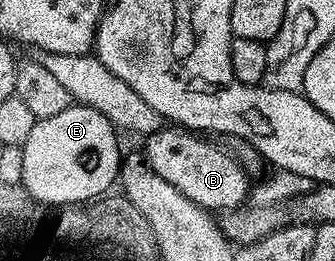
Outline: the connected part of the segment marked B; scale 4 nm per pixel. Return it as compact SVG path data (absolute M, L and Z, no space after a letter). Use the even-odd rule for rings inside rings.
M175 125L168 126L146 136L145 162L157 173L157 177L165 177L165 181L169 181L173 189L185 193L185 197L189 197L189 201L193 201L198 207L212 213L226 213L244 206L248 202L247 172L230 150L222 151L217 144L210 143L207 139L210 138Z

